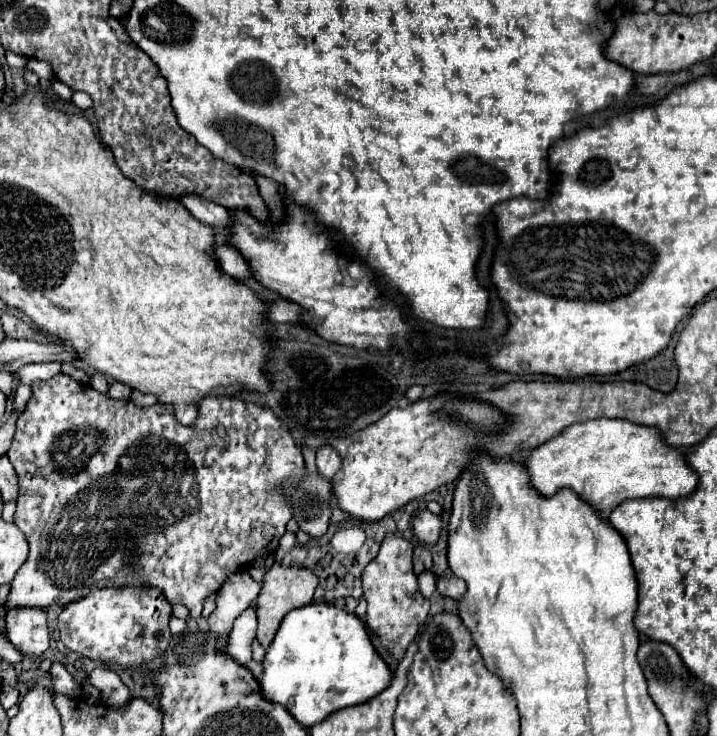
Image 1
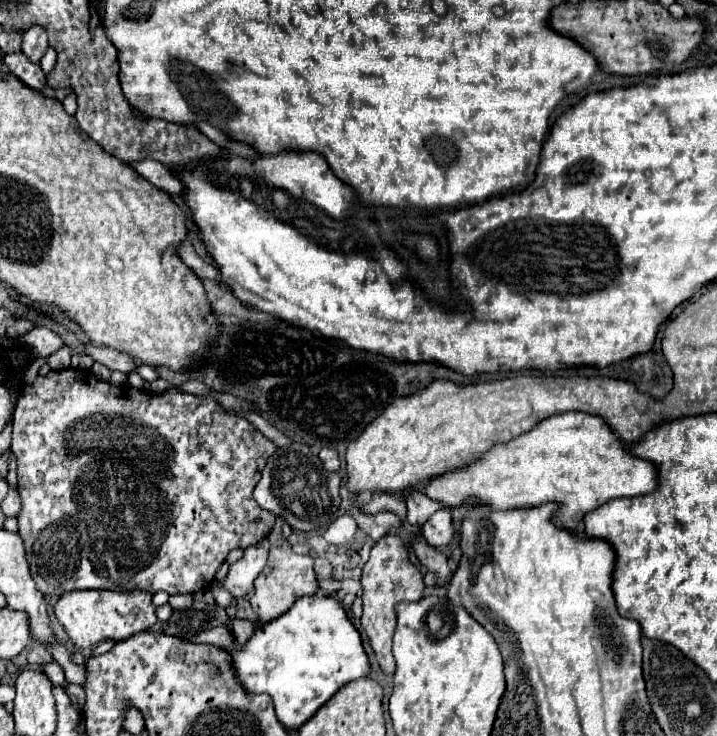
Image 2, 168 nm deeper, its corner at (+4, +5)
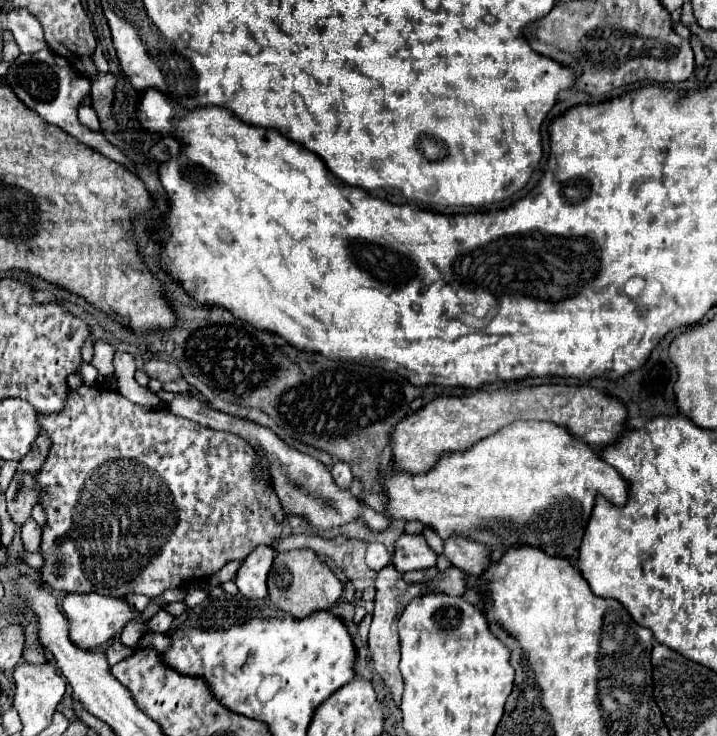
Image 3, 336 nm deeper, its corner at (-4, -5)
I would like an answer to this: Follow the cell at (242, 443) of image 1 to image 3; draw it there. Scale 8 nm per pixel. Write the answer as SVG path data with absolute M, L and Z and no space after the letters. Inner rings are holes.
M82 386L78 390L68 390L66 410L58 414L48 414L48 416L40 414L40 422L42 422L42 432L50 434L52 438L52 450L42 470L34 476L44 490L42 506L48 518L48 524L42 530L42 546L40 546L40 554L44 556L42 580L54 590L96 592L96 594L114 596L114 598L124 598L126 594L134 592L134 594L144 594L148 598L154 598L168 588L178 588L194 580L204 580L210 574L218 572L230 560L244 560L256 546L260 544L270 546L282 534L284 512L282 512L282 506L278 504L280 500L266 484L266 480L258 480L254 476L254 460L256 460L254 448L240 436L200 426L198 422L190 422L188 418L178 418L168 410L160 410L160 408L148 410L140 404L130 402L110 386Z

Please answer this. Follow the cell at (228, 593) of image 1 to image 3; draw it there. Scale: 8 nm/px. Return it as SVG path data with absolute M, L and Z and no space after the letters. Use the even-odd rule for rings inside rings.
M258 546L254 552L246 556L234 580L238 590L246 598L258 600L266 596L264 586L266 586L266 578L268 578L272 562L274 562L274 550L270 546Z

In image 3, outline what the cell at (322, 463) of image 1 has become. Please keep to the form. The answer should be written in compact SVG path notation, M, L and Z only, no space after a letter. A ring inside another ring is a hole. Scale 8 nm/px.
M338 462L336 466L330 468L330 472L332 472L332 478L334 478L334 482L338 484L338 488L346 490L346 488L350 486L350 482L352 482L352 472L350 472L350 466L348 466L346 462Z

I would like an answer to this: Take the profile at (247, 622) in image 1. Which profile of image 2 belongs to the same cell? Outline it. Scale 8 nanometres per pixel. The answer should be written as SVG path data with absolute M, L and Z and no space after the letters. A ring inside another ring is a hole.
M214 582L214 586L212 586L210 590L212 590L212 594L214 594L214 598L216 598L218 606L222 606L224 610L228 610L228 608L232 606L232 596L230 596L224 588L218 588L218 584L216 584L216 582Z

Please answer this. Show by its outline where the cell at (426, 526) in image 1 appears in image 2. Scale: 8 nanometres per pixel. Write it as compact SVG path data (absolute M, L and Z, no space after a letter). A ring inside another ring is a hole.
M438 510L428 518L428 522L422 526L422 534L430 546L446 546L452 540L454 528L452 528L452 518L450 510Z

